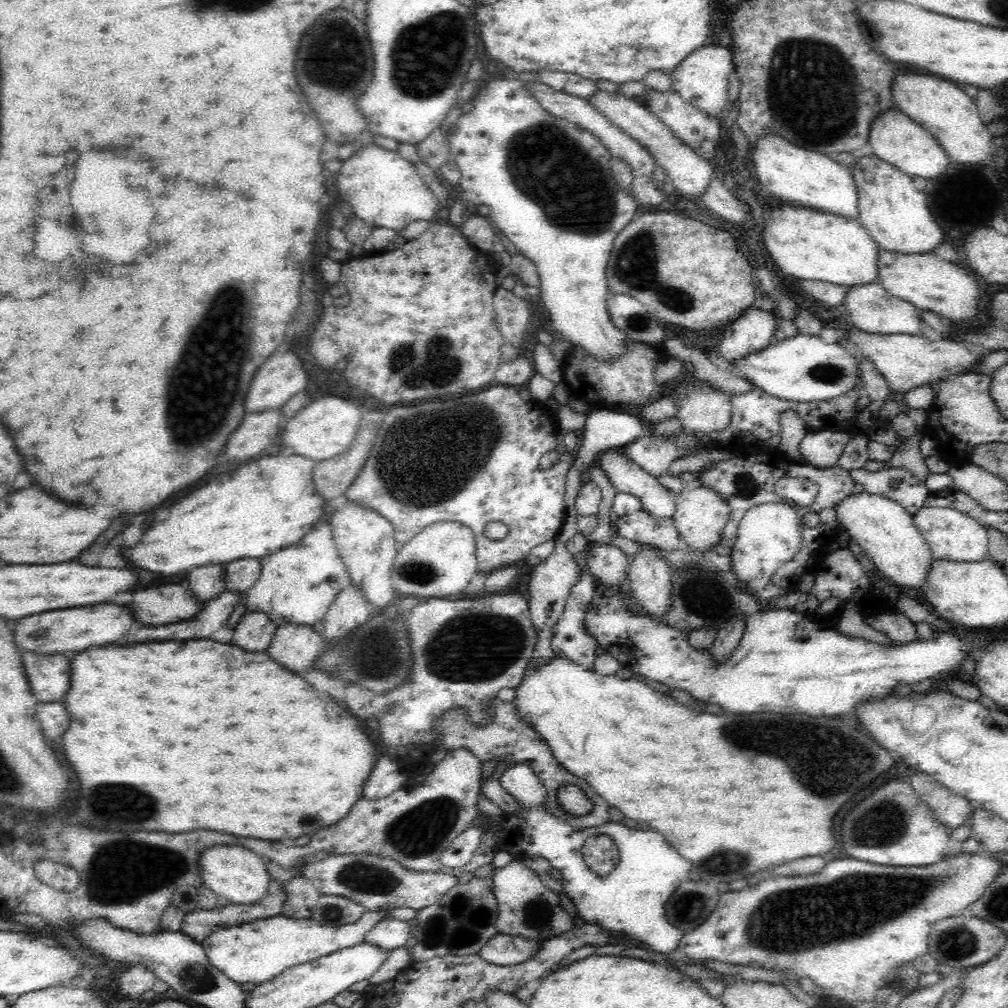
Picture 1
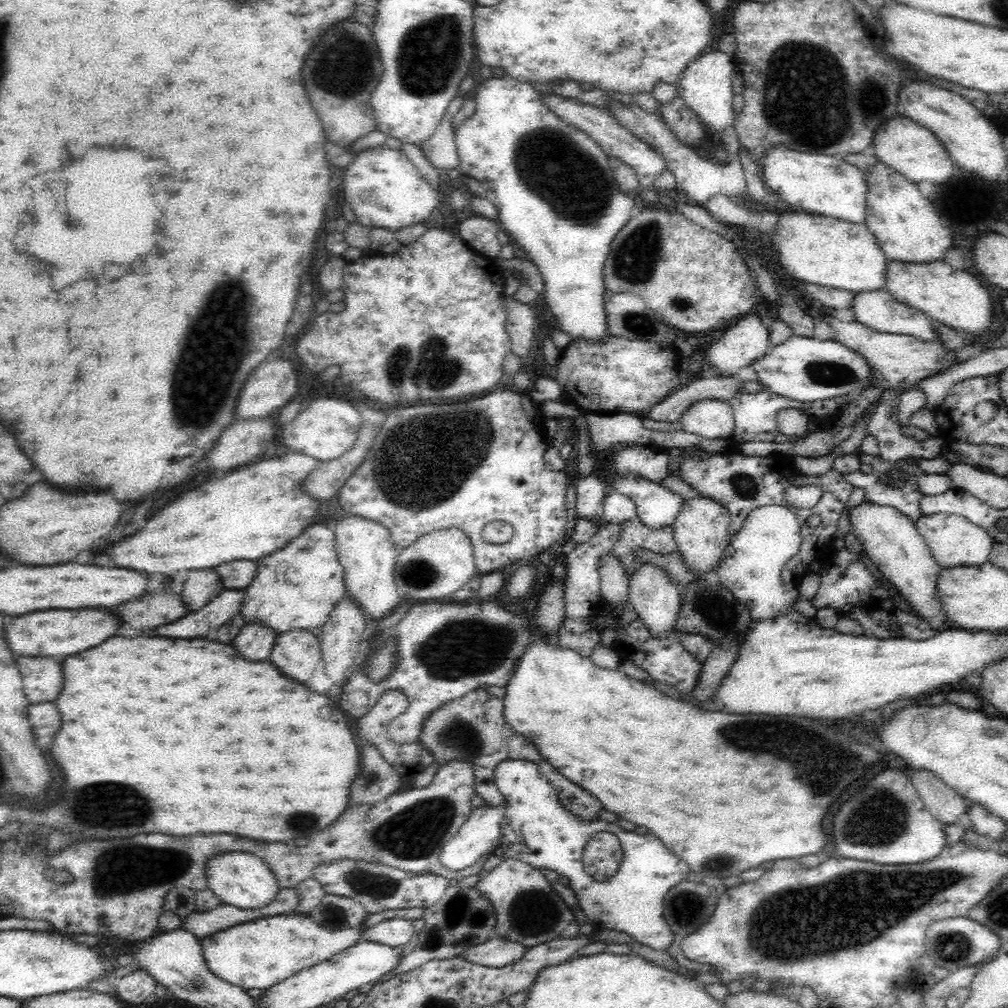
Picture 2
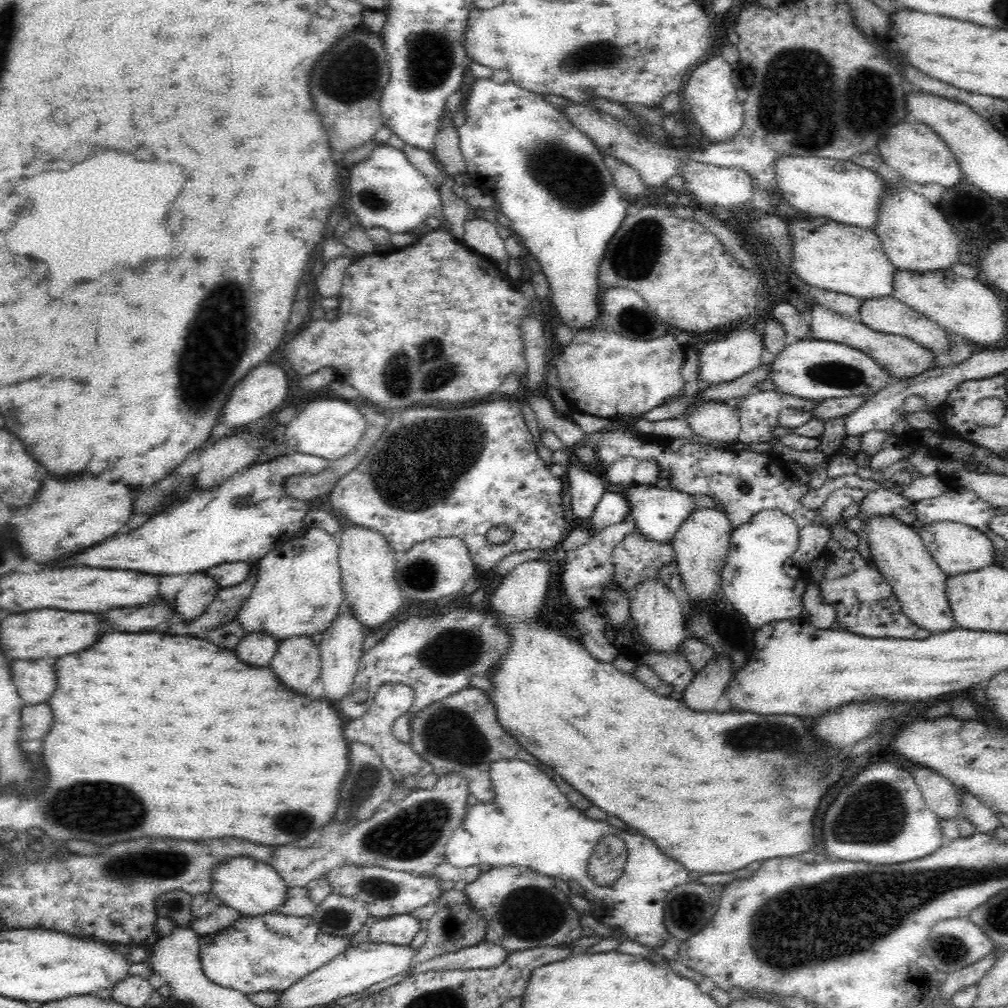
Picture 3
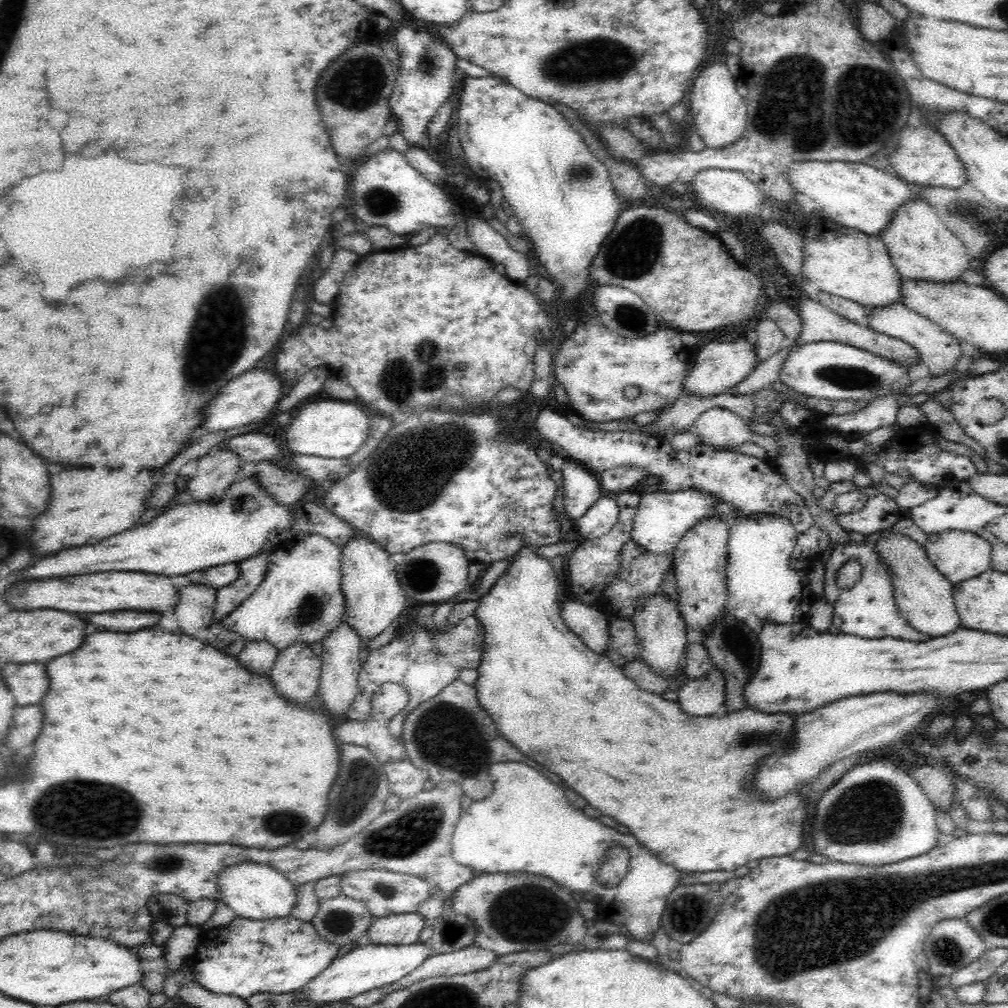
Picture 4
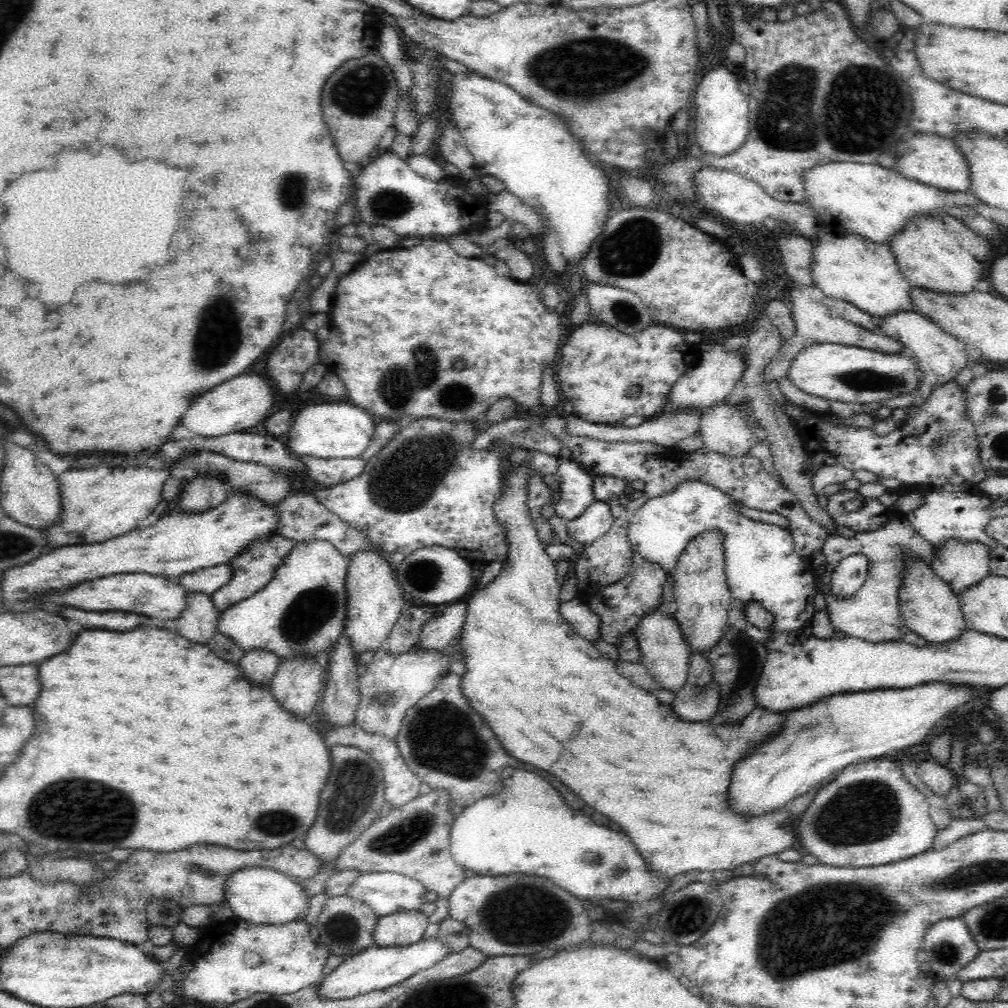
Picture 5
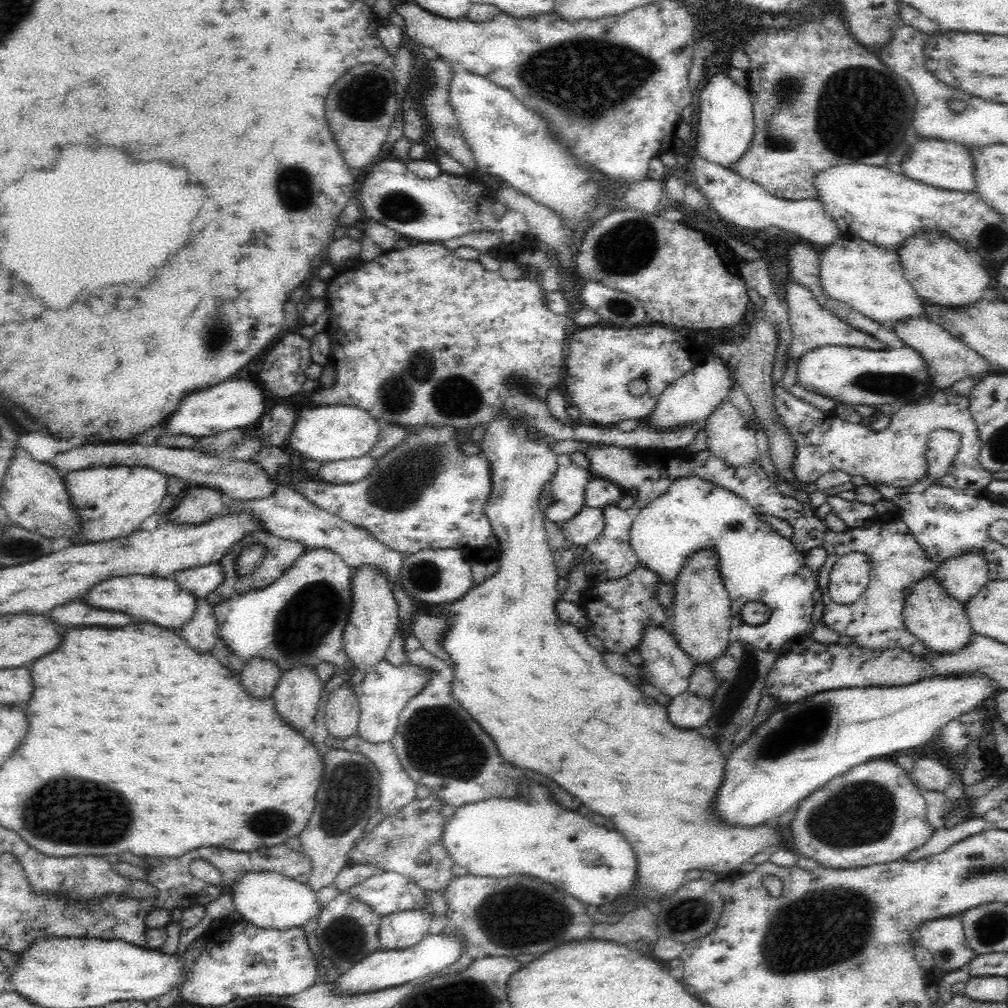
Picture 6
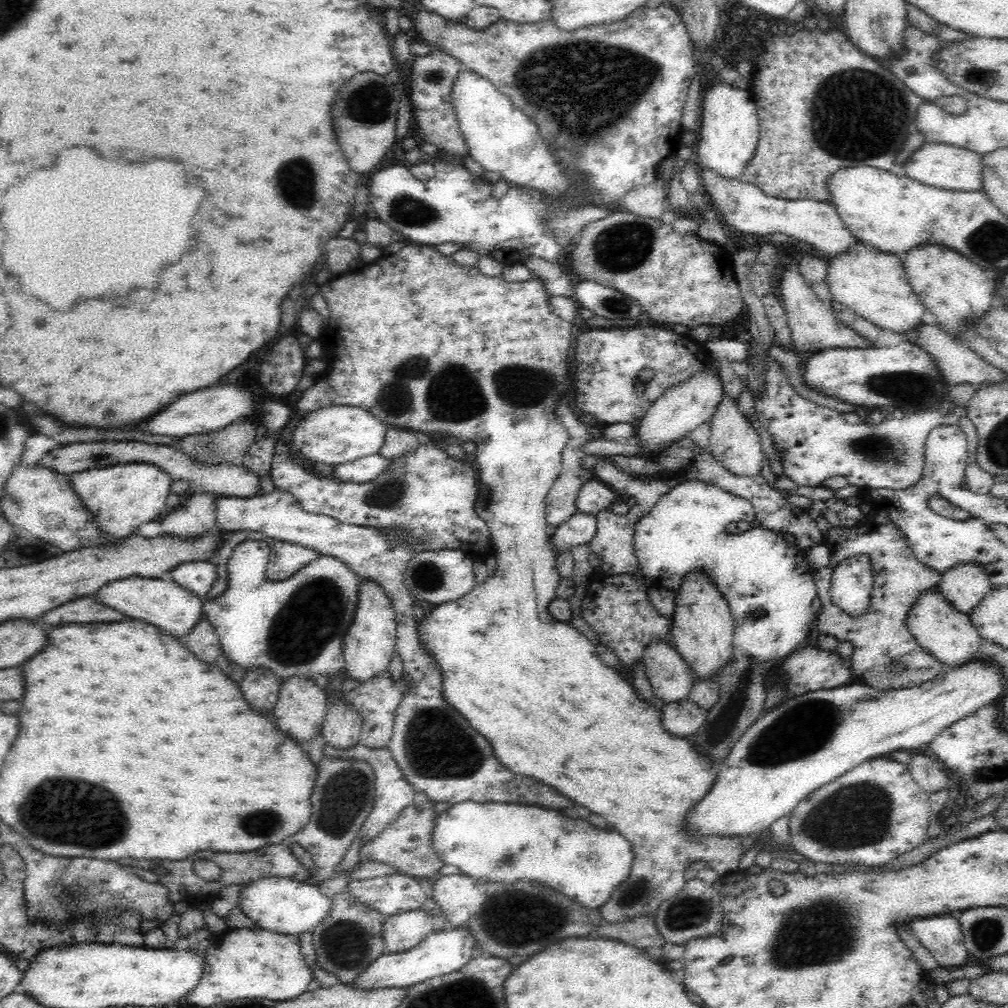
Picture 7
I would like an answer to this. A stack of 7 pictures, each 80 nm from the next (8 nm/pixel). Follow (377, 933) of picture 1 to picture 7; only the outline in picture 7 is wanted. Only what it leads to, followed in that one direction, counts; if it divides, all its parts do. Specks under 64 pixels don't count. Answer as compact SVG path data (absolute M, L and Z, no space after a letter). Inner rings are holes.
M421 909L396 913L385 919L382 936L384 953L401 953L418 946L434 931L433 913Z

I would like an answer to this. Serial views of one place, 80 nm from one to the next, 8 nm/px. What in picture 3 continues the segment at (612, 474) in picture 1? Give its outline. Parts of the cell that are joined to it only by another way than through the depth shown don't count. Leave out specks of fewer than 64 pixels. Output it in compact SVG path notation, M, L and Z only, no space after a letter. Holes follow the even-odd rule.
M628 485L623 494L629 498L632 506L631 516L640 534L650 541L670 543L683 522L698 508L696 495L678 489L657 488L655 485Z

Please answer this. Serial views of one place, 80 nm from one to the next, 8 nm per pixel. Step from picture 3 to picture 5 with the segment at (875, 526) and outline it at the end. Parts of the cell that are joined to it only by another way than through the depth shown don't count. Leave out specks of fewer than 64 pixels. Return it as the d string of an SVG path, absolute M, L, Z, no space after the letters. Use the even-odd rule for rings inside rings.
M922 559L907 566L900 585L900 613L906 627L926 639L927 644L944 644L966 634L966 620L960 607L960 598L952 587L934 574L932 567Z

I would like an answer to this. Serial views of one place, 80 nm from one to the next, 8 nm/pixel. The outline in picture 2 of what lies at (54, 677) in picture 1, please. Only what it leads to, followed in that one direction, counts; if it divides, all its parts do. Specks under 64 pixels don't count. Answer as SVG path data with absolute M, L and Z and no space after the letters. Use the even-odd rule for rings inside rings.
M16 657L16 665L20 671L22 690L30 704L40 702L52 702L60 694L60 686L64 684L62 680L62 664L60 660L54 658L20 658Z

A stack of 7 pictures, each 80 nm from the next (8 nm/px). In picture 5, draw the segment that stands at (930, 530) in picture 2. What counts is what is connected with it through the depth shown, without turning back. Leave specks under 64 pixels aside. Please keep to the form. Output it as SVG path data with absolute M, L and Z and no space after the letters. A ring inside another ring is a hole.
M952 539L934 554L931 567L960 596L990 574L990 564L990 553L984 543Z

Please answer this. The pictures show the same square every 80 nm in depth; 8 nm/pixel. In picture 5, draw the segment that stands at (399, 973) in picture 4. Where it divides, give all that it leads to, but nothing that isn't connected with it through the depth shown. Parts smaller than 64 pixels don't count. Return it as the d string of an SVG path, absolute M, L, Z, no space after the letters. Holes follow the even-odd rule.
M424 937L422 940L406 946L368 947L343 962L326 978L319 982L319 995L330 1000L352 998L373 990L382 990L398 984L431 966L438 964L451 952L450 947L435 937Z

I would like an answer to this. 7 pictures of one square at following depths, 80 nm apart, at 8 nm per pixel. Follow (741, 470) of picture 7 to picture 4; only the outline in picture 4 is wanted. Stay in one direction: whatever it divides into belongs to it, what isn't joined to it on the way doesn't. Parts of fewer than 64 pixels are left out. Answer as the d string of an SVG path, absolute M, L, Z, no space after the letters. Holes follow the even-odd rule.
M723 407L706 410L696 419L693 431L700 436L702 443L720 450L736 451L747 442L764 447L772 456L778 450L778 442L771 436L755 433L738 414Z

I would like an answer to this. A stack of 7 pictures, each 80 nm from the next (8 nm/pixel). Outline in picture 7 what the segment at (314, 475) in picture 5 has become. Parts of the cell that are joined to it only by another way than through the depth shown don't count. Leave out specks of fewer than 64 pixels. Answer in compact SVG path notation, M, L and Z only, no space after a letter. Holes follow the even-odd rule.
M380 453L344 464L334 465L333 478L342 482L362 484L373 481L384 472L391 463L390 458L380 456Z

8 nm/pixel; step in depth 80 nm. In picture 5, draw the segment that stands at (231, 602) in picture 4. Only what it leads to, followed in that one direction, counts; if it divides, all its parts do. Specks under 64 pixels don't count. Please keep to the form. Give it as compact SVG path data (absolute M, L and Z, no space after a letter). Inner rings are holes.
M274 535L272 538L262 538L262 540L256 538L250 544L246 544L242 548L242 552L238 556L230 558L230 562L227 563L230 565L230 569L232 569L232 578L211 595L211 600L216 610L223 612L230 606L244 601L247 597L252 596L252 594L256 594L258 590L262 590L266 583L272 580L275 570L288 554L291 553L296 543L296 541L289 538Z

